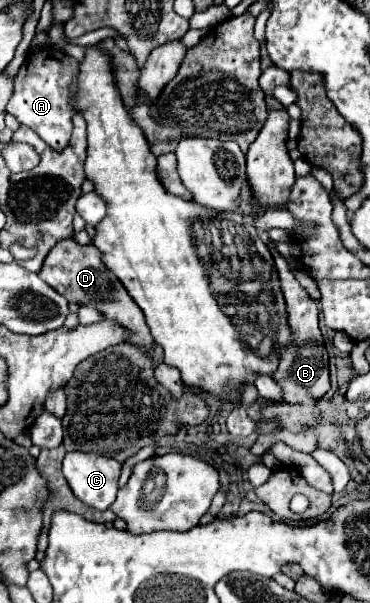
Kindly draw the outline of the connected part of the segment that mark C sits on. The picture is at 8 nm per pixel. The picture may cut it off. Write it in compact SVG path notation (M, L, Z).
M67 452L63 474L83 504L107 510L115 502L121 476L121 464L117 460L85 452Z

